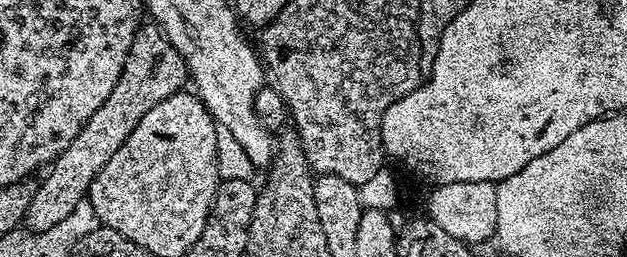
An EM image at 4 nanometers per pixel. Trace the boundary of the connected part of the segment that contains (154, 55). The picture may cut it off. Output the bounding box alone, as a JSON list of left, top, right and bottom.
[21,23,188,233]

